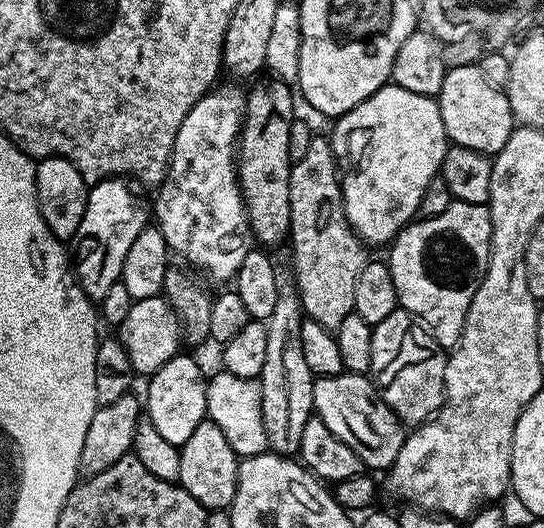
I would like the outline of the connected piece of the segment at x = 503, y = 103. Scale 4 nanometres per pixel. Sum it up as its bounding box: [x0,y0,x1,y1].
[438,66,514,157]

